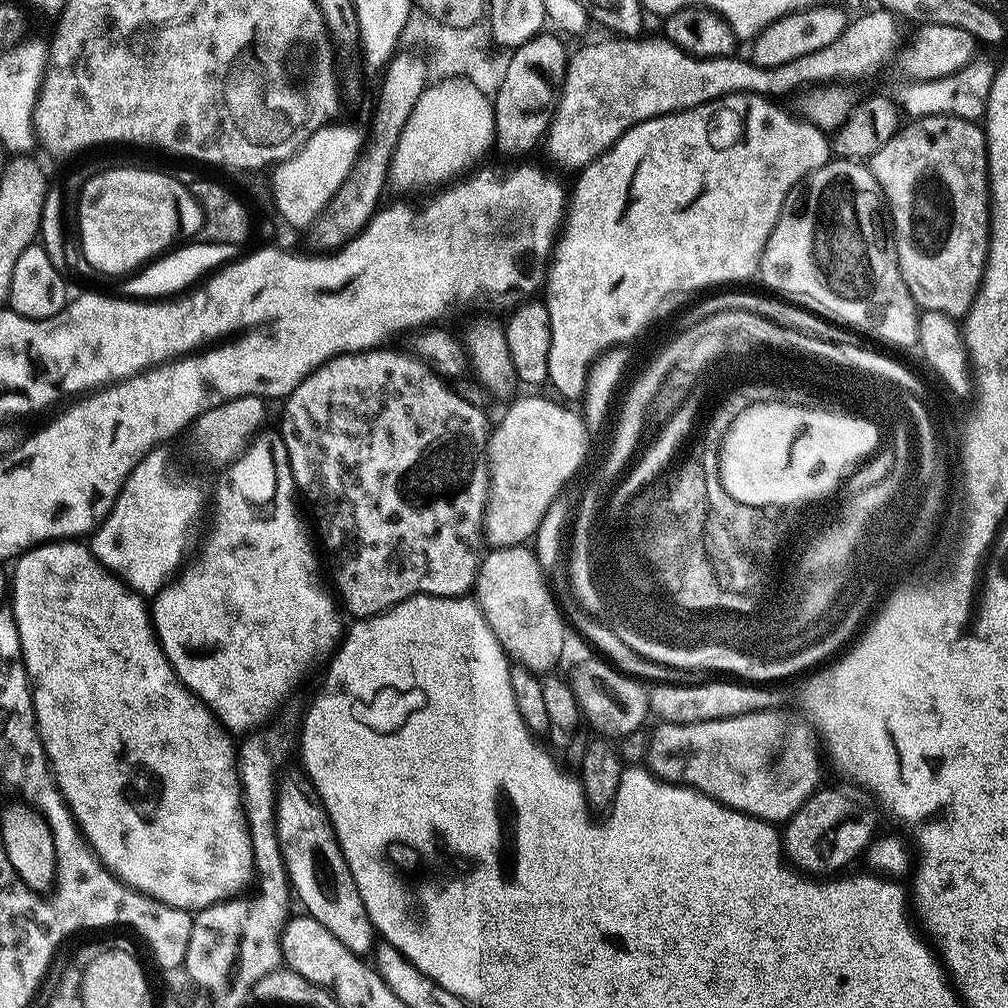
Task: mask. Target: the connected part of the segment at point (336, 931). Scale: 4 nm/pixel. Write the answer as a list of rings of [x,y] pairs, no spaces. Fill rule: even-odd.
[[[288,784],[279,789],[276,797],[276,837],[280,839],[280,857],[288,872],[291,891],[295,899],[296,896],[300,899],[304,907],[301,909],[322,922],[322,926],[326,926],[326,930],[330,930],[330,934],[346,946],[346,950],[357,954],[371,953],[377,943],[378,932],[373,928],[366,906],[358,894],[358,886],[350,874],[350,866],[342,854],[328,815],[309,796],[298,785]]]

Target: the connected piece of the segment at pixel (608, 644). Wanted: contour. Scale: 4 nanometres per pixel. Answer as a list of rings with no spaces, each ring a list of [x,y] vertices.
[[[559,570],[550,576],[550,587],[552,594],[556,598],[556,603],[560,605],[561,612],[564,613],[564,619],[576,632],[581,632],[594,647],[597,648],[599,655],[603,657],[607,663],[611,664],[612,667],[617,668],[619,672],[623,672],[626,676],[631,676],[641,682],[655,682],[659,684],[698,684],[702,680],[702,672],[698,669],[684,669],[678,666],[666,665],[662,662],[648,660],[643,657],[642,654],[638,654],[637,650],[631,649],[614,632],[614,630],[608,624],[602,623],[597,620],[595,616],[586,612],[579,604],[578,598],[572,592],[571,582],[567,571]]]

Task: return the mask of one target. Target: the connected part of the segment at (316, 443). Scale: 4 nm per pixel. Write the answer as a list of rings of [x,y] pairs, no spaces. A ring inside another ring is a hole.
[[[369,350],[367,352],[347,352],[344,356],[336,356],[333,360],[328,360],[322,366],[318,366],[311,372],[307,378],[300,383],[295,390],[288,395],[283,401],[284,404],[284,433],[282,439],[286,446],[286,454],[288,455],[288,465],[292,471],[292,482],[295,491],[308,503],[308,508],[312,511],[312,520],[316,523],[316,532],[320,535],[319,547],[328,551],[328,556],[332,559],[332,580],[336,583],[335,595],[338,597],[339,603],[346,611],[352,615],[352,618],[367,618],[369,616],[378,616],[388,608],[392,608],[396,604],[401,604],[403,600],[409,600],[411,596],[462,596],[473,591],[476,583],[476,575],[480,570],[480,561],[482,559],[482,537],[485,535],[484,522],[487,514],[489,488],[491,486],[491,478],[489,476],[488,462],[488,444],[490,435],[490,424],[484,417],[486,414],[484,408],[471,405],[464,398],[460,398],[455,393],[453,385],[449,383],[445,377],[438,375],[425,360],[420,359],[415,354],[407,356],[404,352],[384,352],[388,350]]]

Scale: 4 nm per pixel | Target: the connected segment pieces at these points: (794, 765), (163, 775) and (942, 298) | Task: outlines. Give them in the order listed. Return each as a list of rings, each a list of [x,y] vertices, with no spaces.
[[[766,709],[763,712],[742,713],[740,716],[726,717],[716,721],[694,722],[690,725],[657,723],[656,730],[651,731],[648,739],[647,767],[654,775],[668,781],[670,784],[683,784],[690,788],[697,788],[698,791],[704,792],[707,796],[713,796],[720,804],[739,812],[744,812],[747,816],[756,816],[759,820],[769,822],[787,822],[818,791],[822,784],[820,783],[820,752],[822,756],[822,744],[818,739],[817,729],[805,717],[804,721],[802,717],[795,716],[794,713],[788,711],[790,710]]]
[[[65,538],[62,540],[54,540],[46,544],[35,545],[17,555],[15,557],[12,572],[10,571],[10,593],[12,592],[12,601],[10,607],[16,625],[18,626],[18,634],[22,642],[22,654],[24,655],[24,665],[30,677],[30,687],[32,690],[32,705],[36,711],[36,728],[40,731],[40,741],[44,747],[44,753],[48,756],[48,766],[52,770],[52,777],[56,779],[56,785],[60,787],[60,792],[64,795],[64,800],[68,803],[68,808],[72,812],[72,817],[76,820],[76,828],[82,833],[85,840],[88,841],[88,847],[95,852],[96,857],[100,859],[101,864],[105,865],[109,872],[115,872],[129,888],[134,888],[138,892],[143,892],[145,896],[153,896],[155,900],[160,900],[164,904],[169,904],[175,908],[187,908],[189,910],[199,910],[201,908],[209,908],[212,904],[217,904],[219,900],[227,900],[239,893],[240,888],[240,872],[249,872],[253,869],[254,862],[251,855],[251,837],[247,834],[246,822],[242,813],[242,793],[240,791],[240,780],[238,777],[238,756],[234,751],[234,744],[231,744],[223,731],[215,732],[212,727],[217,727],[218,721],[210,711],[207,704],[200,700],[197,696],[193,696],[184,684],[176,676],[176,672],[172,669],[172,663],[164,657],[164,651],[160,648],[160,641],[156,639],[156,633],[150,621],[150,608],[146,603],[145,597],[139,592],[133,592],[123,580],[117,578],[109,569],[97,560],[91,547],[87,543],[81,542],[76,538]]]
[[[921,116],[913,119],[912,124],[900,126],[895,136],[886,142],[870,158],[870,167],[878,186],[882,190],[890,217],[892,236],[896,239],[898,266],[902,270],[902,282],[906,282],[906,290],[914,298],[917,309],[937,311],[959,321],[973,311],[972,303],[977,303],[980,296],[980,285],[984,283],[984,270],[988,267],[988,241],[992,238],[992,210],[990,207],[990,185],[988,182],[988,138],[985,129],[975,120],[963,120],[953,116]]]

